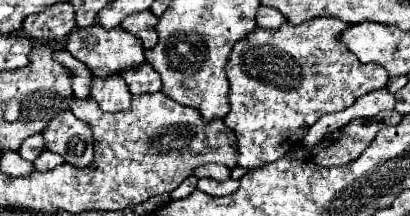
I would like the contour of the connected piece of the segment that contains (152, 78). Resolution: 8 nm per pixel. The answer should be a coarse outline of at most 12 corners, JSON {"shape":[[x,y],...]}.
{"shape":[[147,62],[123,74],[131,94],[161,90],[161,78]]}

